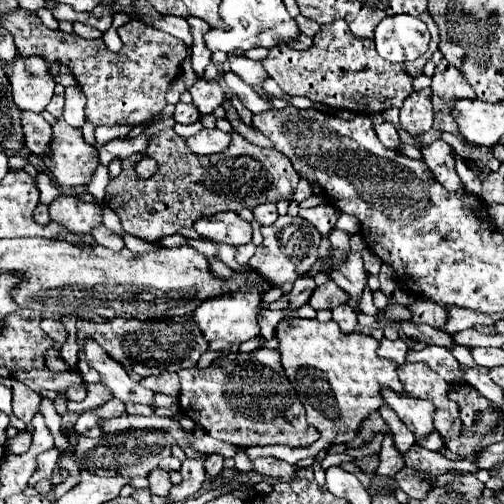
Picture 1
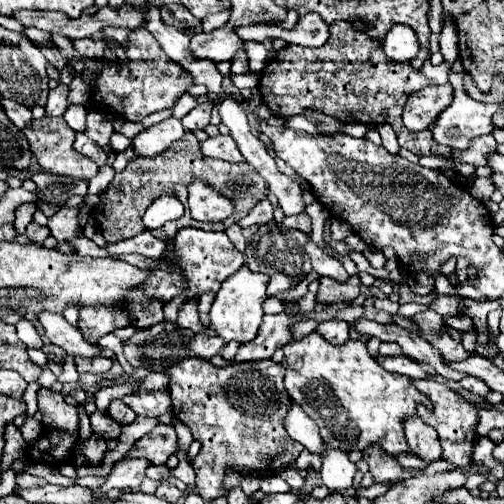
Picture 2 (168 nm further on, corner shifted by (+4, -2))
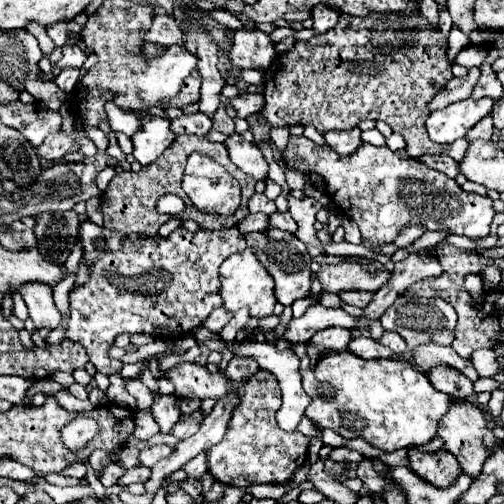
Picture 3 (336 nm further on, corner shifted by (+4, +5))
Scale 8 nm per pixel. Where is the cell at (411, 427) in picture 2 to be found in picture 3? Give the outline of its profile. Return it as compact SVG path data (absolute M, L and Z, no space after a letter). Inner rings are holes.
M410 448L408 460L410 470L436 488L448 488L462 474L458 460L446 450L420 452L416 448Z

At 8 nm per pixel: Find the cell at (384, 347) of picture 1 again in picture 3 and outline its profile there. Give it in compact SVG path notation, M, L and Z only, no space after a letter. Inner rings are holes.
M384 332L380 344L388 346L394 354L406 354L406 342L402 340L402 336L398 336L398 332Z

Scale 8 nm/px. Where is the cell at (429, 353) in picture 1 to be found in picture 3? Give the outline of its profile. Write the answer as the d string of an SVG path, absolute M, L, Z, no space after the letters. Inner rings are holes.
M364 336L352 338L348 352L356 354L356 356L360 356L364 360L366 358L368 360L372 360L372 358L392 358L392 352L386 346L382 346L380 342L372 340L372 338L364 338Z

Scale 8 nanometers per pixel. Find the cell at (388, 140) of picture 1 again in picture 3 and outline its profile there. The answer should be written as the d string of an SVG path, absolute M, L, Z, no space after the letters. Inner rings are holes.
M374 128L374 130L366 130L366 132L362 132L362 140L366 142L366 144L372 144L372 146L384 146L386 144L386 140L384 140L384 136Z

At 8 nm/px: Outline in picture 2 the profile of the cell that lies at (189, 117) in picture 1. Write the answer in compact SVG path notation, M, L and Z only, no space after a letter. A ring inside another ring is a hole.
M168 117L168 119L160 121L158 125L138 133L132 141L132 147L138 155L154 157L154 155L166 151L170 147L170 143L178 141L184 133L186 131L182 127L182 121L176 117Z

